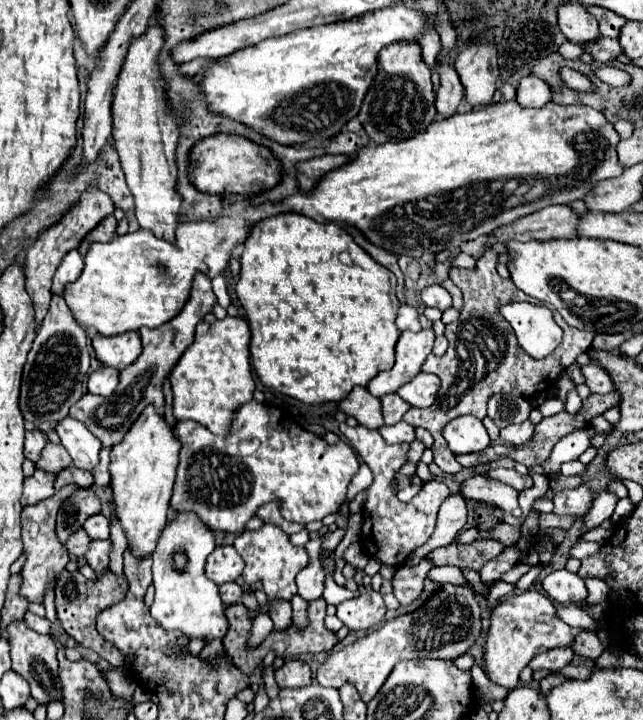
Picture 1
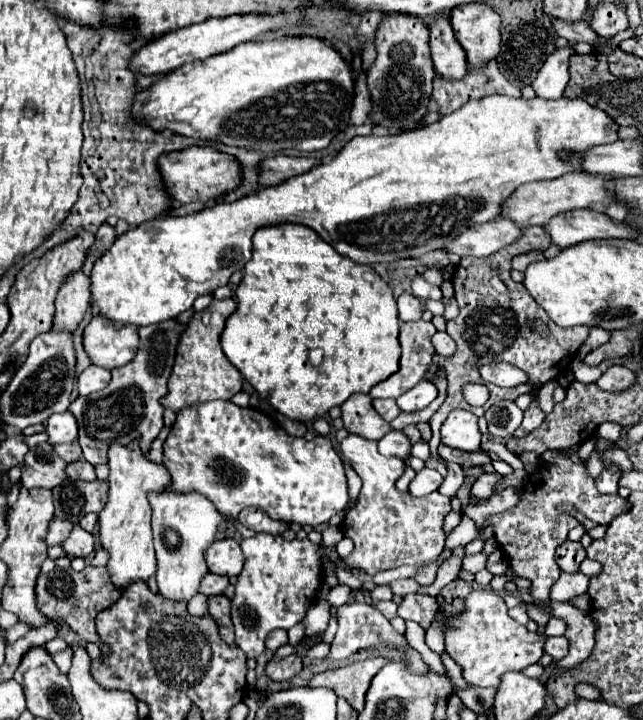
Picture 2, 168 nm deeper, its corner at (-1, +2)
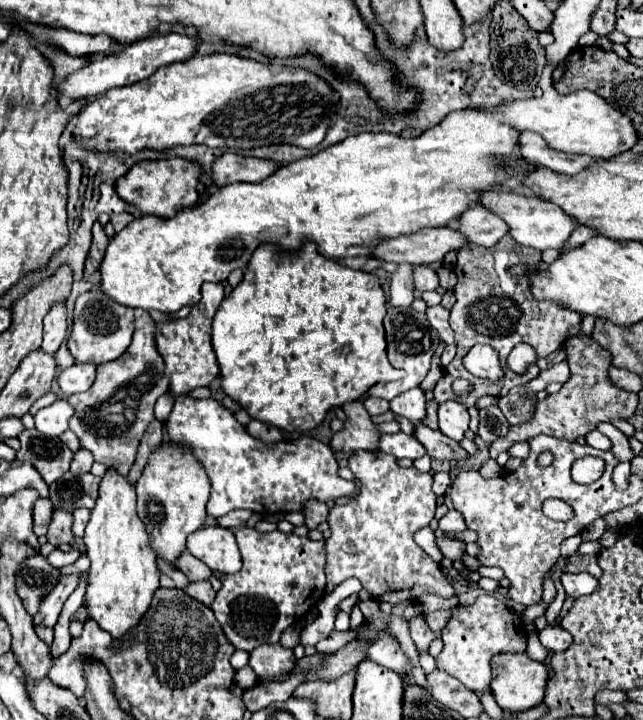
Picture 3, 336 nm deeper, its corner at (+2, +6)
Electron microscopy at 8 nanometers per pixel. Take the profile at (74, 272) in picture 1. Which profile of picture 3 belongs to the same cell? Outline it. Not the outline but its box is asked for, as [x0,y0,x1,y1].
[42,303,68,355]

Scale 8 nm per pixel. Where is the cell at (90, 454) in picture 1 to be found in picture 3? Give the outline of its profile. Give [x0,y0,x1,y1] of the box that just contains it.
[34,399,74,437]

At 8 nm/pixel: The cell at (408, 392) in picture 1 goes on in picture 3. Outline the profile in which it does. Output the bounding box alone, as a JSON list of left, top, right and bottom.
[390,387,426,423]

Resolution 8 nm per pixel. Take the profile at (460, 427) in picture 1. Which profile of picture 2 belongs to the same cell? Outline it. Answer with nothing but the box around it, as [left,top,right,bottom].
[441,409,481,451]

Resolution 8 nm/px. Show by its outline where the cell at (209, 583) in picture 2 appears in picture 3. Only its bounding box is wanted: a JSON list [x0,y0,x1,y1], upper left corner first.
[178,551,212,581]

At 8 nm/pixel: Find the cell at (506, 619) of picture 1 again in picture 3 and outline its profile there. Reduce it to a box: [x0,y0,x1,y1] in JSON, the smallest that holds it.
[436,595,526,693]

